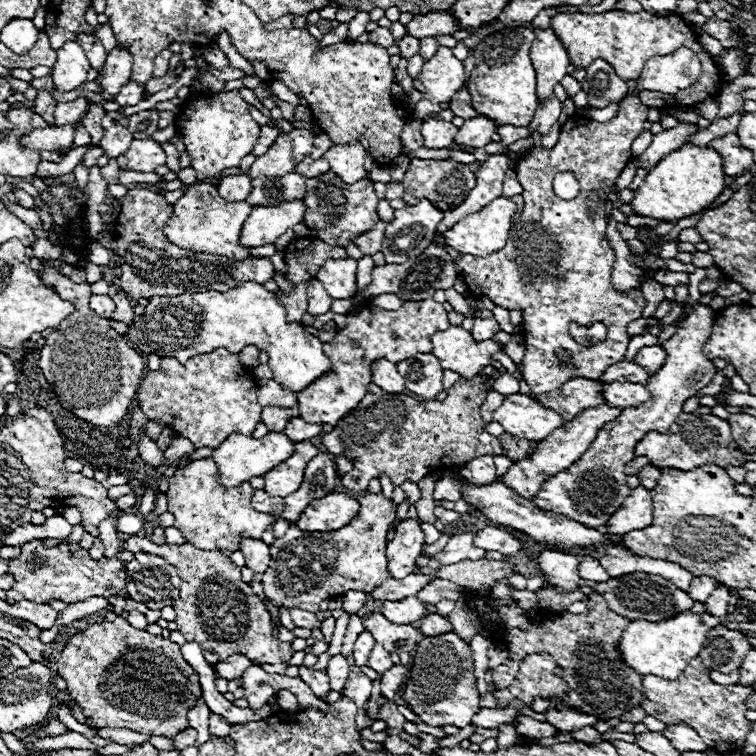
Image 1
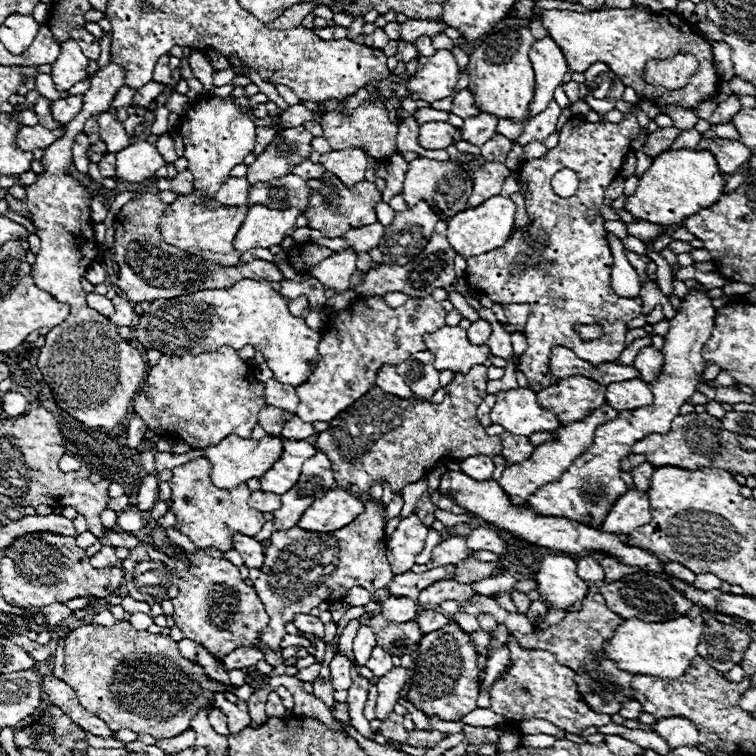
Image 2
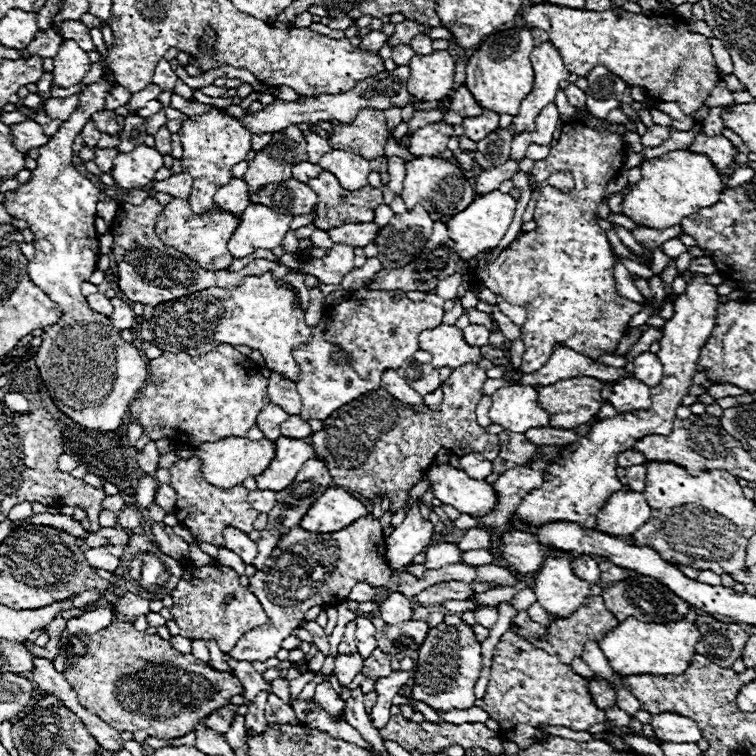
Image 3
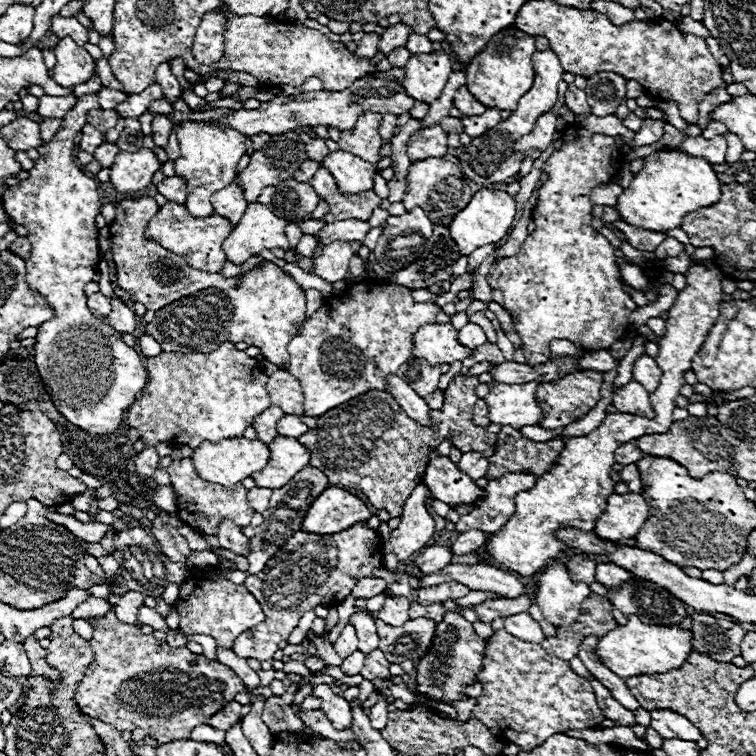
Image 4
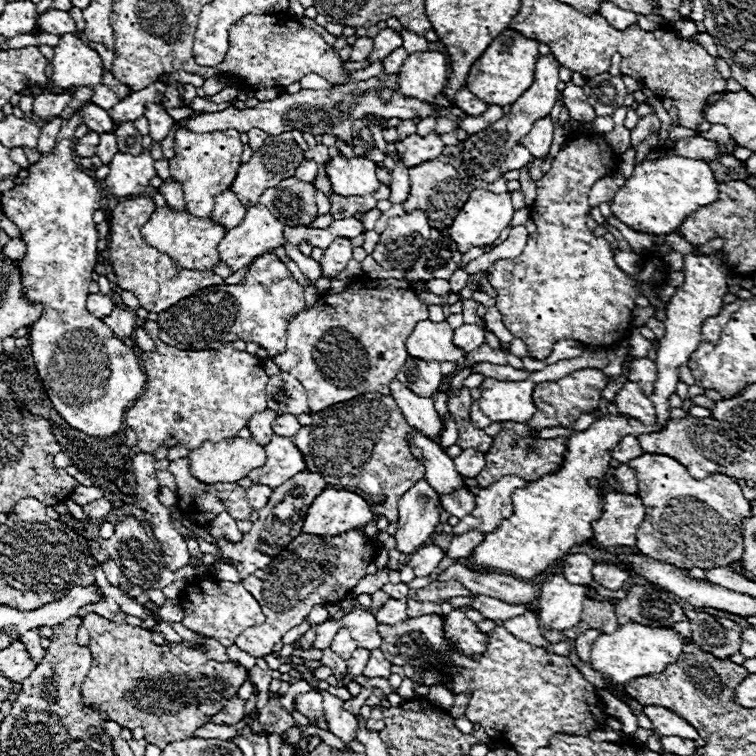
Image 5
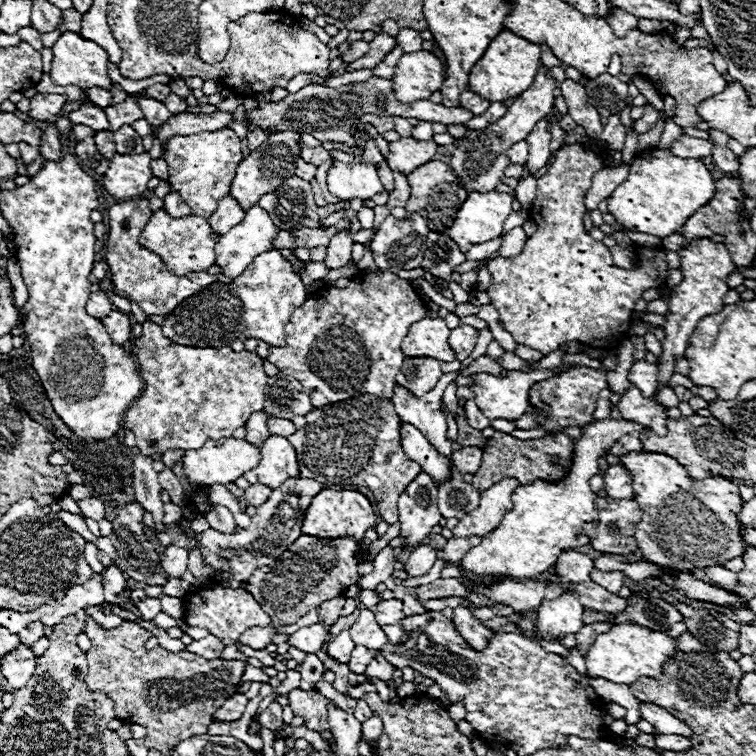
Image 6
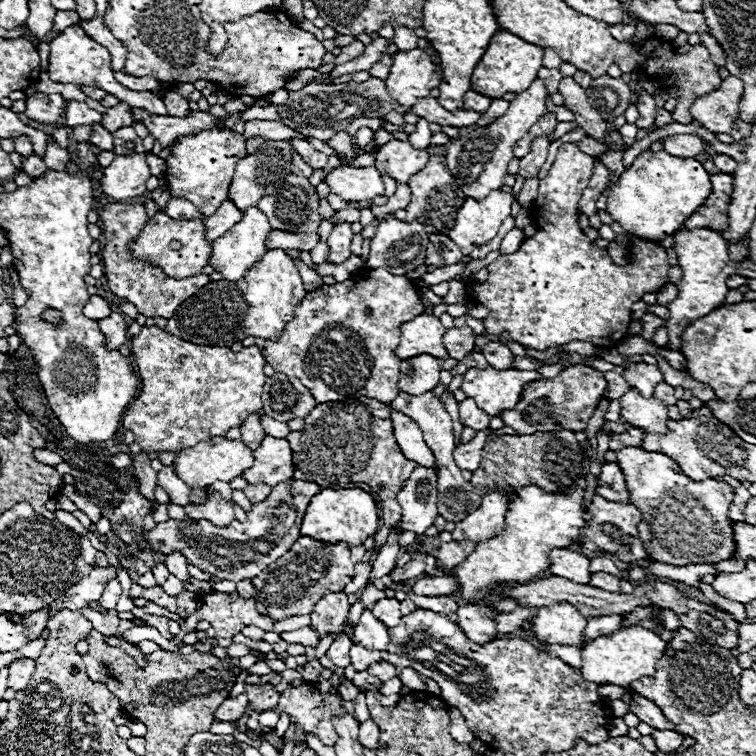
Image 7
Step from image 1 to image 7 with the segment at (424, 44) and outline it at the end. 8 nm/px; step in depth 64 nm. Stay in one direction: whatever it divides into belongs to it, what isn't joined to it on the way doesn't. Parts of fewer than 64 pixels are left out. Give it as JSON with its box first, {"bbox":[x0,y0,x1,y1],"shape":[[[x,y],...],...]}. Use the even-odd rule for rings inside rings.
{"bbox":[394,26,418,50],"shape":[[[404,26],[394,28],[394,44],[398,46],[398,50],[414,50],[414,48],[418,48],[416,40],[418,40],[418,36],[414,34],[412,28],[404,28]]]}

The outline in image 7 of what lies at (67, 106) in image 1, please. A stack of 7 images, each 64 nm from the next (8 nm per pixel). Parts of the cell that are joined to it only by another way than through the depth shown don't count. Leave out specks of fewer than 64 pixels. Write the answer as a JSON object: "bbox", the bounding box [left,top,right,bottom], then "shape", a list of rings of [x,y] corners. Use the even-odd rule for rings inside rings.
{"bbox":[24,92,66,124],"shape":[[[36,92],[32,96],[26,96],[26,110],[24,114],[30,120],[36,120],[38,124],[56,124],[64,118],[66,100],[62,94],[46,94]]]}

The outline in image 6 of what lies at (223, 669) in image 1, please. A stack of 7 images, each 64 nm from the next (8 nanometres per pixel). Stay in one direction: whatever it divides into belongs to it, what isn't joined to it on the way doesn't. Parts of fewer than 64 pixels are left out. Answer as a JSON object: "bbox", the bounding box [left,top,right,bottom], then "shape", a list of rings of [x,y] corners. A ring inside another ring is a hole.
{"bbox":[238,534,360,650],"shape":[[[302,534],[274,564],[270,564],[270,574],[252,574],[246,584],[248,592],[262,604],[262,610],[270,614],[272,626],[292,624],[320,602],[344,594],[344,590],[360,580],[358,560],[354,556],[358,542],[354,538],[342,540],[318,540],[314,536]],[[270,626],[268,628],[248,628],[238,642],[240,644],[248,644],[254,650],[264,650],[264,646],[268,646],[272,642],[272,634],[276,634]]]}

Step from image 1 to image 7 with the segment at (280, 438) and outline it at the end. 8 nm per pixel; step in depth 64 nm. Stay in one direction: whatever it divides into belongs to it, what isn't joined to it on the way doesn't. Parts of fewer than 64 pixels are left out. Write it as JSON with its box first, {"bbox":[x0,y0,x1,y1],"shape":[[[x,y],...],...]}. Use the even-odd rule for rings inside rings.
{"bbox":[172,438,254,488],"shape":[[[210,438],[204,442],[198,442],[194,448],[184,448],[176,452],[176,460],[172,464],[172,470],[180,480],[184,480],[190,488],[206,488],[212,486],[214,482],[230,482],[236,476],[240,476],[246,468],[254,464],[252,450],[240,442],[240,440],[226,440],[222,438]]]}

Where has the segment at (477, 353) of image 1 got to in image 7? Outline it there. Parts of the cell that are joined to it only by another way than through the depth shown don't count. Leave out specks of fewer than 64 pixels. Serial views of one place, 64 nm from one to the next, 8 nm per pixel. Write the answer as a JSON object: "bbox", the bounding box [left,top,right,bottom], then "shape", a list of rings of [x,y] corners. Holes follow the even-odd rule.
{"bbox":[394,314,448,360],"shape":[[[420,314],[414,320],[400,326],[400,344],[394,350],[394,354],[400,360],[418,356],[418,354],[430,354],[434,358],[448,358],[448,352],[442,344],[446,328],[442,322],[430,314]]]}

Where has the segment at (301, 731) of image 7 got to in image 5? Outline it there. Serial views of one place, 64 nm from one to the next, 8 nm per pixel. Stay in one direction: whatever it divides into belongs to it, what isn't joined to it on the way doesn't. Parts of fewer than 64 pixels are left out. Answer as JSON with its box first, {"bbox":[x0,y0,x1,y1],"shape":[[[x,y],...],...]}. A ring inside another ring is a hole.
{"bbox":[294,690,324,726],"shape":[[[310,690],[310,692],[304,692],[304,694],[296,694],[294,708],[300,714],[304,714],[310,720],[312,726],[316,724],[316,718],[324,716],[324,712],[322,712],[322,696],[316,690]]]}

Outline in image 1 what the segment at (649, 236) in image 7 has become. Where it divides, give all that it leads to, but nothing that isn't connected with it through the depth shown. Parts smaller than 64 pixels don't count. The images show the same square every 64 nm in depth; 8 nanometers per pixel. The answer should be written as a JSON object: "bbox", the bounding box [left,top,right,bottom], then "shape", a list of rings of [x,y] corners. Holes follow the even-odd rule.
{"bbox":[630,144,726,222],"shape":[[[684,144],[664,156],[638,186],[630,206],[638,216],[648,216],[662,222],[680,220],[700,210],[706,210],[724,190],[726,174],[722,172],[722,158],[716,150],[706,146]]]}

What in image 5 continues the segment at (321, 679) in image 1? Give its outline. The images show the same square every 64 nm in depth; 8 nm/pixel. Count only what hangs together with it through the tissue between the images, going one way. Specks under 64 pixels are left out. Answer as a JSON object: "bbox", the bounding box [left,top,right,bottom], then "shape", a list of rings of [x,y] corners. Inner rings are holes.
{"bbox":[318,690,358,744],"shape":[[[318,690],[324,696],[324,716],[328,720],[328,728],[332,734],[336,734],[344,744],[350,744],[352,740],[356,740],[356,732],[358,732],[358,720],[354,714],[350,714],[348,710],[344,710],[342,700]]]}

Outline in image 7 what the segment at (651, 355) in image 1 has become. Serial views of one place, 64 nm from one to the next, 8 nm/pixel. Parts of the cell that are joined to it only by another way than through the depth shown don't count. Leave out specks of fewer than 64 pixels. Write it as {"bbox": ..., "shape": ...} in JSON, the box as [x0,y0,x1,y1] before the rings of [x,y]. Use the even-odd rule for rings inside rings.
{"bbox":[622,364,662,396],"shape":[[[634,364],[632,368],[626,368],[622,372],[626,384],[630,388],[638,388],[638,392],[642,392],[642,396],[652,396],[654,388],[658,382],[662,382],[662,372],[658,366],[650,366],[650,364]]]}

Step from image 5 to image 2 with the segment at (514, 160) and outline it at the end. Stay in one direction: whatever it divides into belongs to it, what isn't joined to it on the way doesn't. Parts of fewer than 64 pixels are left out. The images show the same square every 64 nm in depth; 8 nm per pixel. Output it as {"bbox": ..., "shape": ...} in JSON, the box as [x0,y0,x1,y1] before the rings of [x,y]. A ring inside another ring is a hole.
{"bbox":[468,162,510,208],"shape":[[[488,162],[482,164],[476,172],[474,172],[474,190],[468,202],[468,208],[478,206],[480,202],[488,200],[490,196],[500,194],[502,190],[502,182],[510,176],[510,168],[506,168],[506,164],[496,164],[496,162]]]}

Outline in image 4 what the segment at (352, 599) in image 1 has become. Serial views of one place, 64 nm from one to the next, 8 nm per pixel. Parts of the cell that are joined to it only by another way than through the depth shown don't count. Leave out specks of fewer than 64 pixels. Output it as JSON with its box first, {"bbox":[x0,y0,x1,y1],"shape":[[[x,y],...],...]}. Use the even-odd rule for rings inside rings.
{"bbox":[352,578,388,598],"shape":[[[362,578],[362,580],[358,580],[358,584],[354,586],[352,596],[354,596],[354,598],[372,598],[372,596],[384,592],[384,590],[386,590],[386,584],[388,584],[388,582],[386,582],[384,578]]]}

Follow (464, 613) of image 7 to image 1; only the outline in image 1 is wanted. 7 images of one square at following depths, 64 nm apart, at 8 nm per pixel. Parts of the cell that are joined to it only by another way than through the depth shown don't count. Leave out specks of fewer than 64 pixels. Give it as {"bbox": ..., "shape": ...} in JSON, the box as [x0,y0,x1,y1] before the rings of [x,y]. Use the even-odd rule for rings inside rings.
{"bbox":[402,632,480,726],"shape":[[[446,632],[442,636],[426,636],[418,644],[410,680],[404,686],[402,698],[412,708],[412,712],[416,712],[430,726],[468,726],[470,718],[480,708],[480,692],[476,688],[470,646],[456,632]],[[446,678],[454,682],[446,682]]]}

